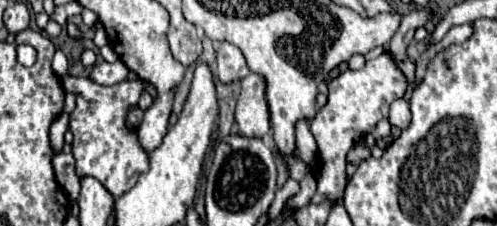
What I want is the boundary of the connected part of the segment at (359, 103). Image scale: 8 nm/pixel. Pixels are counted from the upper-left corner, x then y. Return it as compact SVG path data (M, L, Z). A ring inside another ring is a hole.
M382 53L380 57L366 61L366 65L358 71L346 69L336 79L328 83L328 101L318 109L316 117L310 119L312 135L318 143L318 159L320 167L316 171L318 189L310 203L332 201L338 203L344 197L344 189L348 185L346 175L346 155L354 147L354 143L368 133L380 119L388 117L388 107L394 99L400 99L406 91L406 77L398 69L396 61L390 53Z

